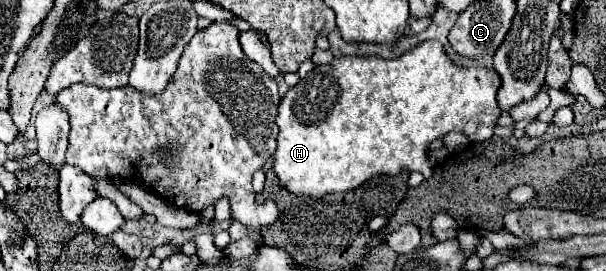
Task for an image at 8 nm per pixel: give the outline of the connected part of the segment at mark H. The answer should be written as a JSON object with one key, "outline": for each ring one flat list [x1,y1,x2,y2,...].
{"outline":[[424,41,418,47,414,47,412,51,400,55,398,59,380,59,380,57,342,57,342,59,334,59,330,65,320,65,314,67,304,79,300,79,296,83,296,87,292,87,280,101,278,105,278,117,276,117,276,125,280,127,278,133,278,149,274,155,274,173,280,181,280,185,284,189,288,189,292,195,304,195,304,197,324,197,326,193,346,193,352,191,356,187,360,187,362,183,366,183,368,179,372,179,374,175,398,175,402,169,408,171,420,171,426,179,432,175,432,163,426,157,426,151,430,147,430,143,434,139,444,137,450,131,462,131,464,135,468,135,470,141,488,141,494,135,494,127,496,127,496,119,500,117,500,107,496,101,496,91,500,87,500,77,494,69,484,69,484,67,458,67,454,65,446,53,444,47,438,41]]}

